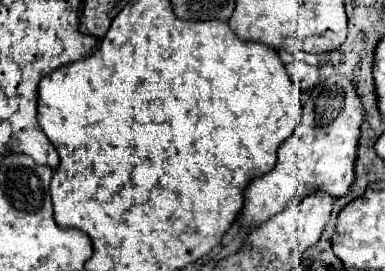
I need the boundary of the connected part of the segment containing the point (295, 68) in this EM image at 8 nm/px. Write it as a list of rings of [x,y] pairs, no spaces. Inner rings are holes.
[[[293,62],[287,66],[289,76],[295,80],[295,84],[299,86],[299,90],[309,90],[311,86],[315,86],[319,72],[317,66],[309,66],[305,62]]]

